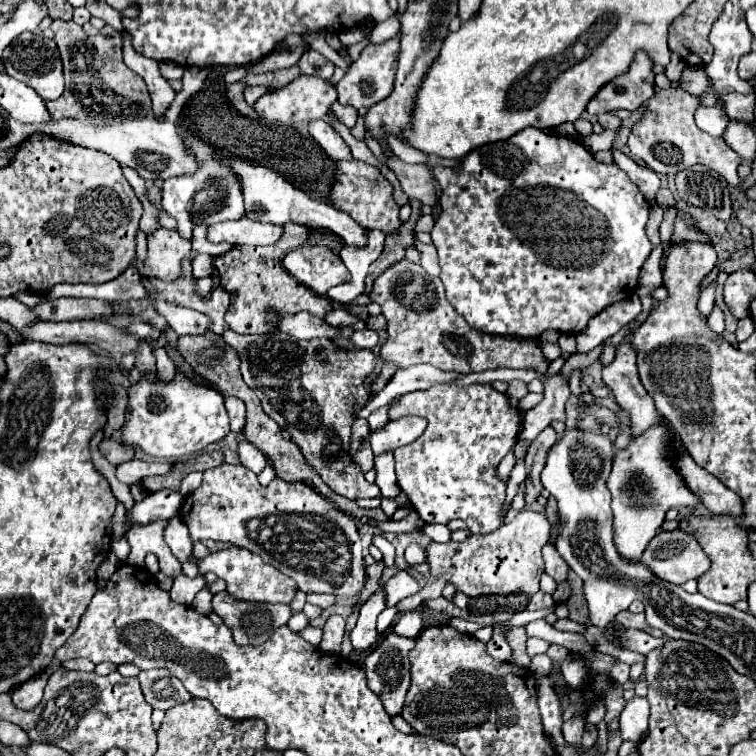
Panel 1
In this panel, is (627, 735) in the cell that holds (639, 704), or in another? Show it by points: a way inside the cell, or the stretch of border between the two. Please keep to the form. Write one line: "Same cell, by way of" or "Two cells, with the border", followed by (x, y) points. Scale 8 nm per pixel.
Same cell, by way of (639, 720)

